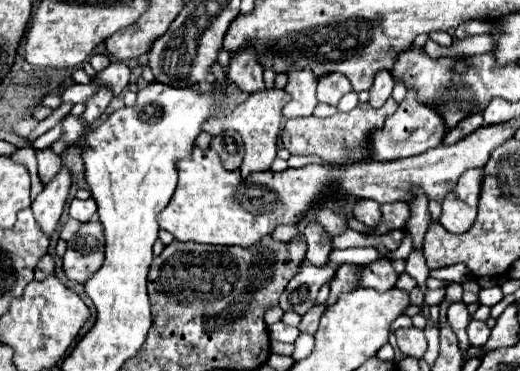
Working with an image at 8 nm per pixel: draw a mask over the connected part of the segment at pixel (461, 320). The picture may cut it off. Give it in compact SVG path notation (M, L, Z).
M464 302L450 304L450 308L448 308L448 324L454 330L454 334L458 336L460 352L466 352L466 348L470 348L470 342L468 342L468 336L466 336L468 322L470 322L470 316L468 316L466 304Z

